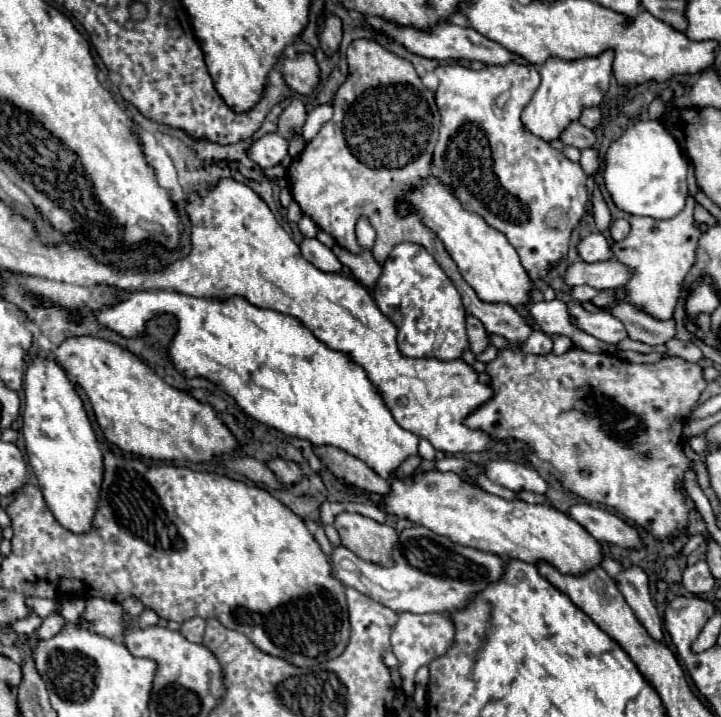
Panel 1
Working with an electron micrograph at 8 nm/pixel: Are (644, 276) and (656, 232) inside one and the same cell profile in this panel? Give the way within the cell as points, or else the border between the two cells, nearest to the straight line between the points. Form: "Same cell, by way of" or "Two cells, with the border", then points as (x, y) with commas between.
Same cell, by way of (653, 268)

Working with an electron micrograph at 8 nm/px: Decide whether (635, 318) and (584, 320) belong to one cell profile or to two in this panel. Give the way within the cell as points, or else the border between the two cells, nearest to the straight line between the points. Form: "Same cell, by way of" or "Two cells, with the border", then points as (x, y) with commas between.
Two cells, with the border (581, 303), (583, 309), (589, 311), (589, 313), (606, 311), (620, 319), (625, 324), (629, 338)

